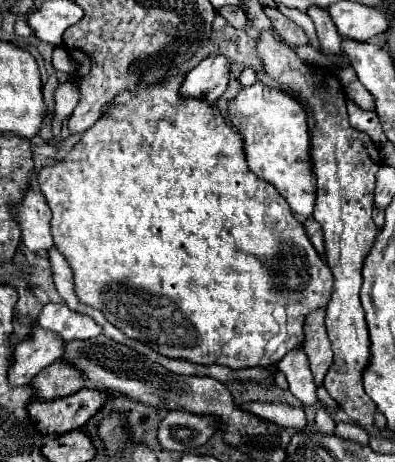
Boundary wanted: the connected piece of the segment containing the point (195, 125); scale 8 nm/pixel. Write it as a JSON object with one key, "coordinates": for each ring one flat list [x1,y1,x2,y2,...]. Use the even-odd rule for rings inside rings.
{"coordinates":[[175,76,167,84,139,86,135,94,119,94,111,108,103,114,103,118,83,134,79,144,71,150,71,154,65,160,39,170,37,180,53,212,51,232,55,248,67,258,73,270,79,300,101,310,105,318,113,326,117,326,127,338,139,340,167,358,189,360,195,364,223,364,233,370,253,366,267,368,277,364,287,352,303,346,305,318,307,314,327,306,329,296,333,292,333,274,313,248,301,222,293,216,287,200,283,200,281,194,269,182,251,174,241,134,233,126,229,126,221,112,209,106,205,100,181,100,181,82,183,78],[271,340,275,342,275,348,267,350,267,344]]}

